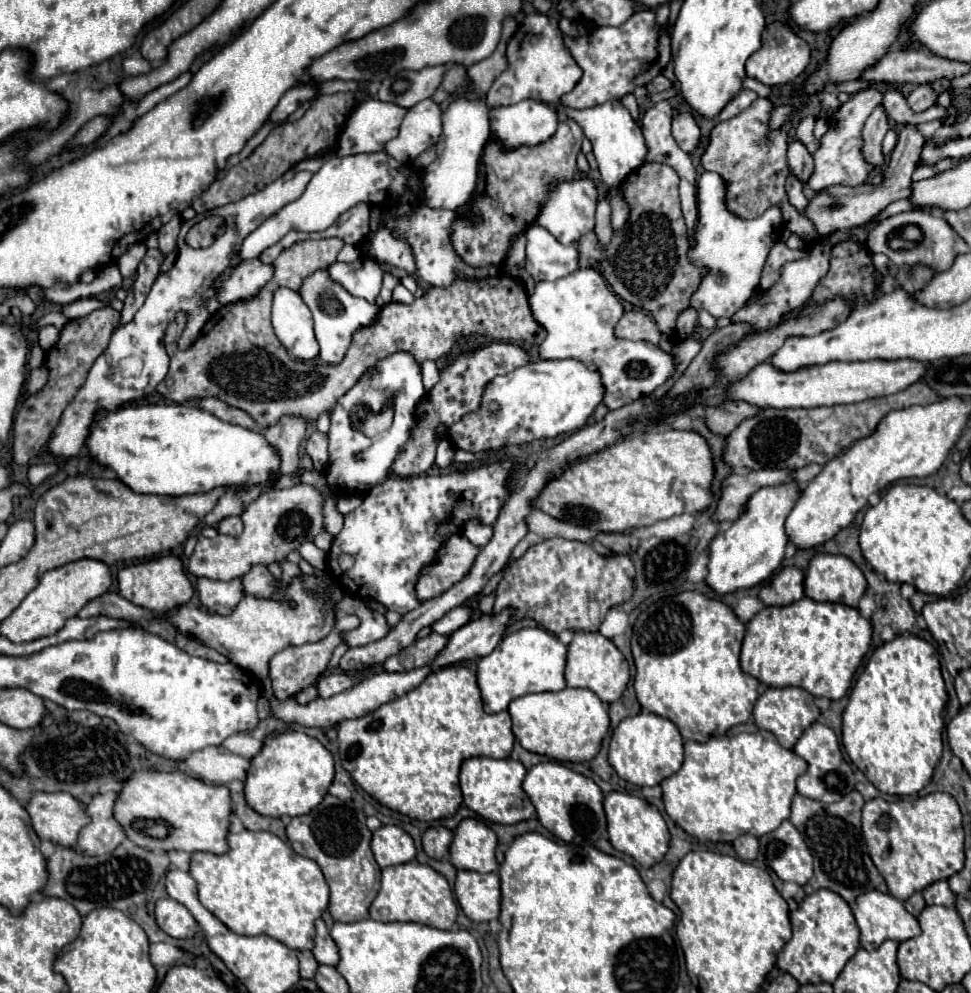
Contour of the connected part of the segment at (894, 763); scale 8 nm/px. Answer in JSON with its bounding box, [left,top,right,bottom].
[842,635,948,795]

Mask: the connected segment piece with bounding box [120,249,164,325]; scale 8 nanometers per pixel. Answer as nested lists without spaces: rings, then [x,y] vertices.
[[[148,249],[146,257],[142,259],[142,263],[138,265],[138,273],[136,273],[136,281],[132,285],[132,289],[128,291],[128,297],[124,299],[124,309],[122,309],[122,319],[120,325],[132,321],[132,317],[136,315],[136,311],[142,307],[146,295],[150,293],[150,287],[154,285],[154,281],[160,275],[160,267],[164,261],[164,253],[160,249]]]

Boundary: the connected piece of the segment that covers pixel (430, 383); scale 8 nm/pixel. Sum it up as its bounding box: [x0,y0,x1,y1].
[422,361,438,391]

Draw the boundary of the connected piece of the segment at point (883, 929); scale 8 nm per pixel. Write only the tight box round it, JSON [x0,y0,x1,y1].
[854,891,920,951]

